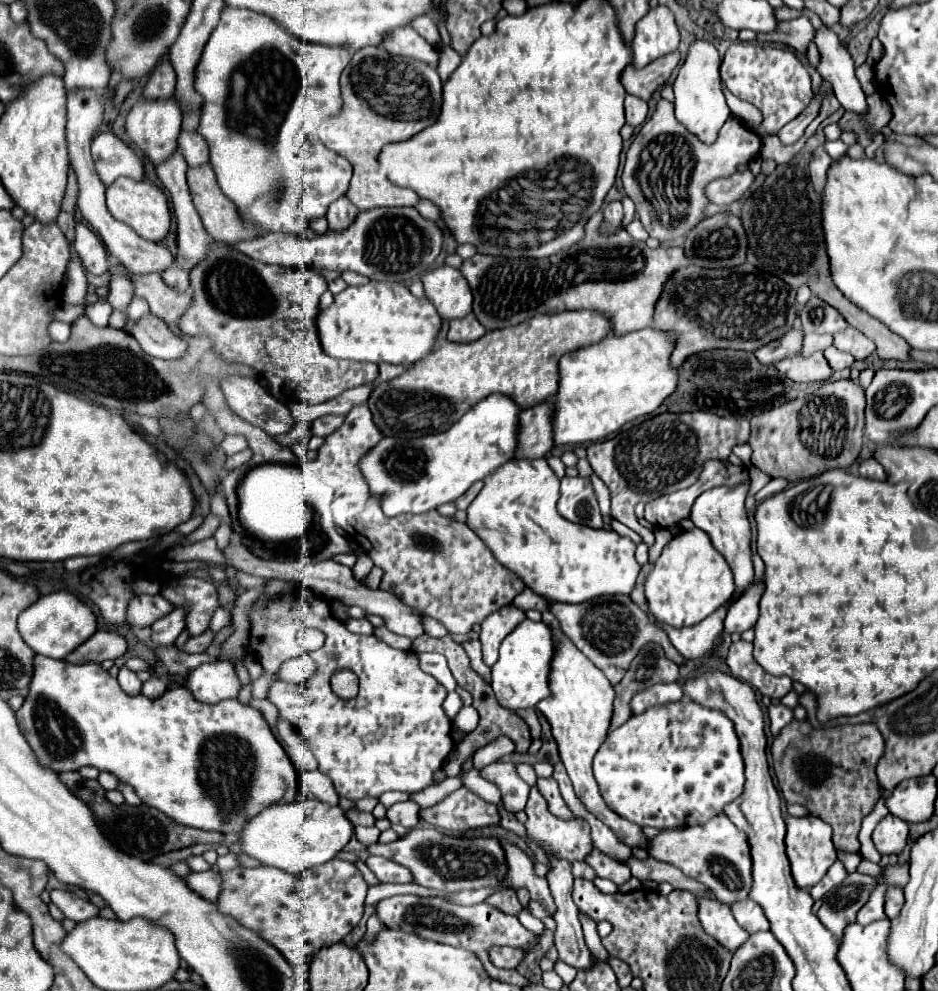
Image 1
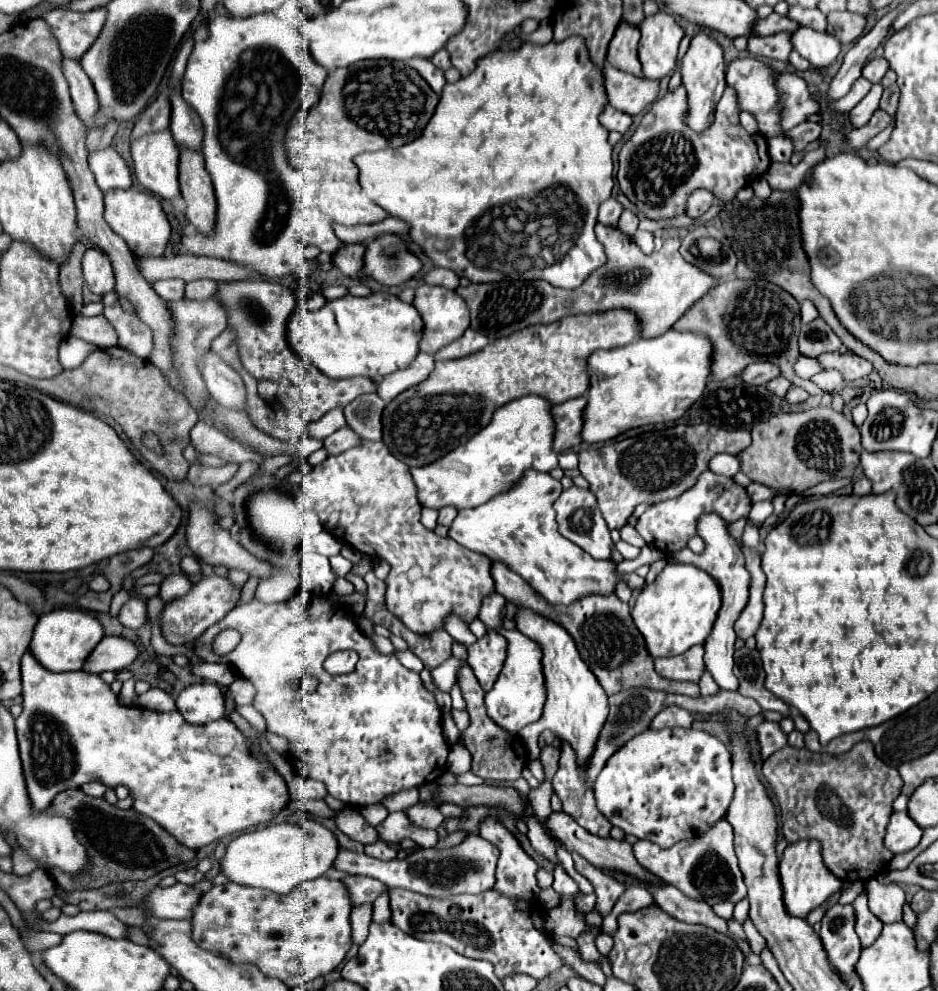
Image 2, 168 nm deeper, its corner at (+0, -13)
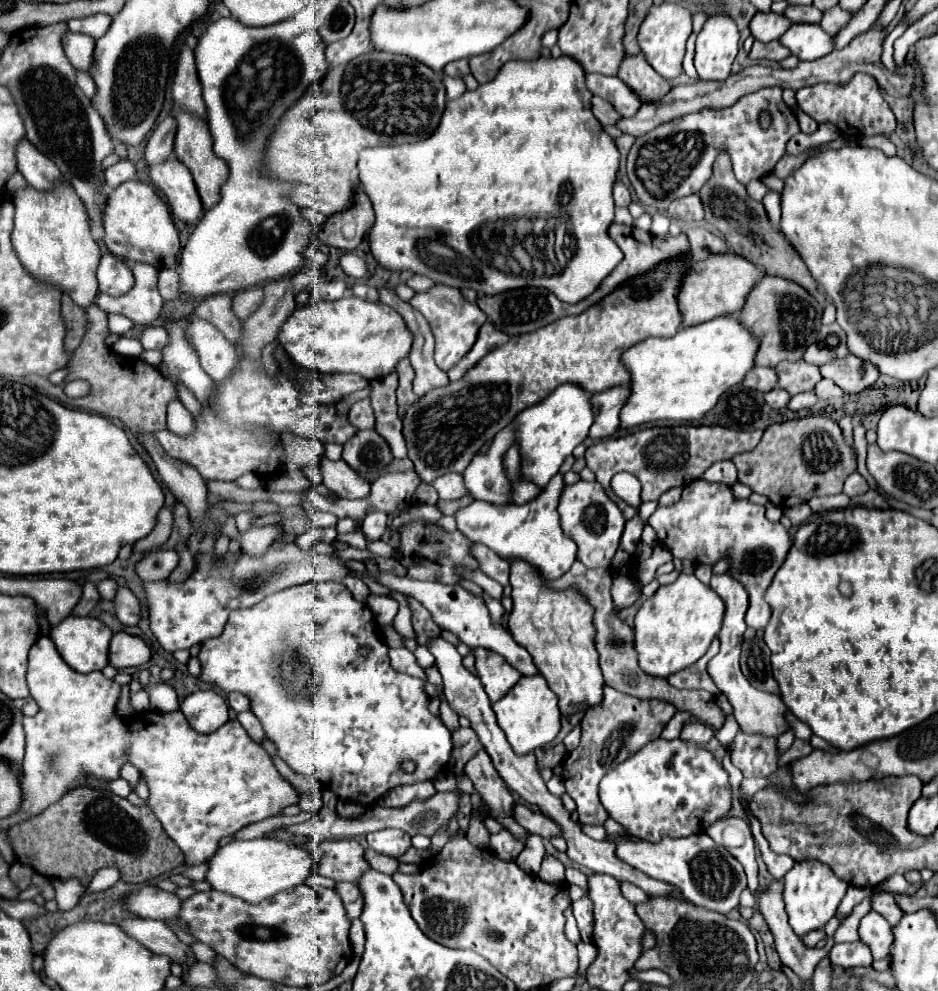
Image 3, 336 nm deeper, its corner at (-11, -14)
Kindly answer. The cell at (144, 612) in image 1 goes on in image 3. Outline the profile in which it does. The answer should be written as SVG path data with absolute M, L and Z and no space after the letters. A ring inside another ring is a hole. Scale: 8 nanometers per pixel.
M118 584L114 596L114 616L124 626L136 626L140 620L140 602L126 584Z

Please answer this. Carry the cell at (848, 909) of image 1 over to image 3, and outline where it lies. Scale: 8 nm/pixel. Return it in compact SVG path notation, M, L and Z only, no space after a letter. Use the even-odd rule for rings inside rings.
M858 940L852 944L834 944L830 950L830 960L834 966L852 968L852 966L872 966L872 954L868 946Z

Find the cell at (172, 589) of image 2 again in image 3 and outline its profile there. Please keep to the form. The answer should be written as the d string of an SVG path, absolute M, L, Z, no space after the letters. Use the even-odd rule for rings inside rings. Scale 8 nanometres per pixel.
M154 550L136 564L136 574L144 576L168 576L178 566L178 554L174 550Z

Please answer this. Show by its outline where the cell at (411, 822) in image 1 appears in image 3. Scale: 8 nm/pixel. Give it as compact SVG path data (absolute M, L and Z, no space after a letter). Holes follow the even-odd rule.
M384 828L366 836L368 846L380 854L400 858L410 848L410 836L396 828Z

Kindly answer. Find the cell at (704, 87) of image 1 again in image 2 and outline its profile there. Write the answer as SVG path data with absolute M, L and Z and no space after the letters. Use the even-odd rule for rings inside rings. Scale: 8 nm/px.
M695 35L691 39L689 51L681 59L681 79L683 79L683 87L687 91L687 111L683 115L683 121L689 129L701 133L713 123L717 103L725 89L725 65L723 65L721 47L707 35Z

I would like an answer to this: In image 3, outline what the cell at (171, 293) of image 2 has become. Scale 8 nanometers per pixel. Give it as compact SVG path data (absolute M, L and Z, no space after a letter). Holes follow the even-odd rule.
M164 268L158 274L158 292L164 300L174 300L180 294L178 286L178 272L172 268Z

